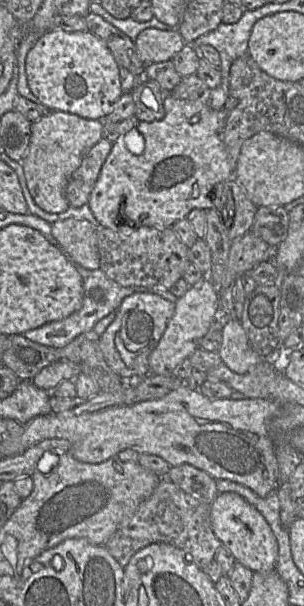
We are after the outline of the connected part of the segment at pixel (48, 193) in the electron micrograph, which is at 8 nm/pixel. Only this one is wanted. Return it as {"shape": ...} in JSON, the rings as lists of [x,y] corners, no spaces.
{"shape":[[[52,111],[48,115],[39,117],[31,124],[30,142],[21,164],[28,190],[38,207],[48,213],[61,213],[69,208],[69,202],[66,198],[68,182],[87,152],[103,137],[102,130],[102,120],[86,119],[63,111]]]}

